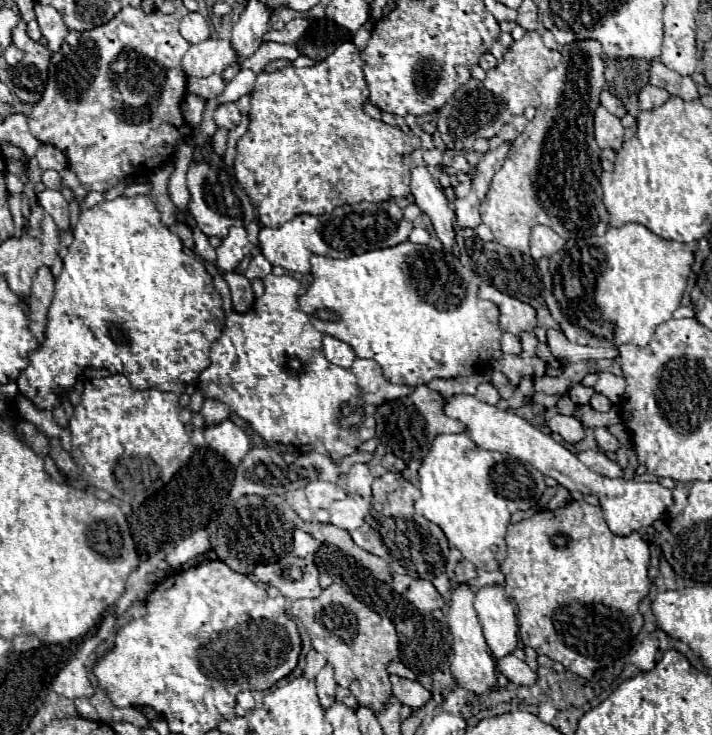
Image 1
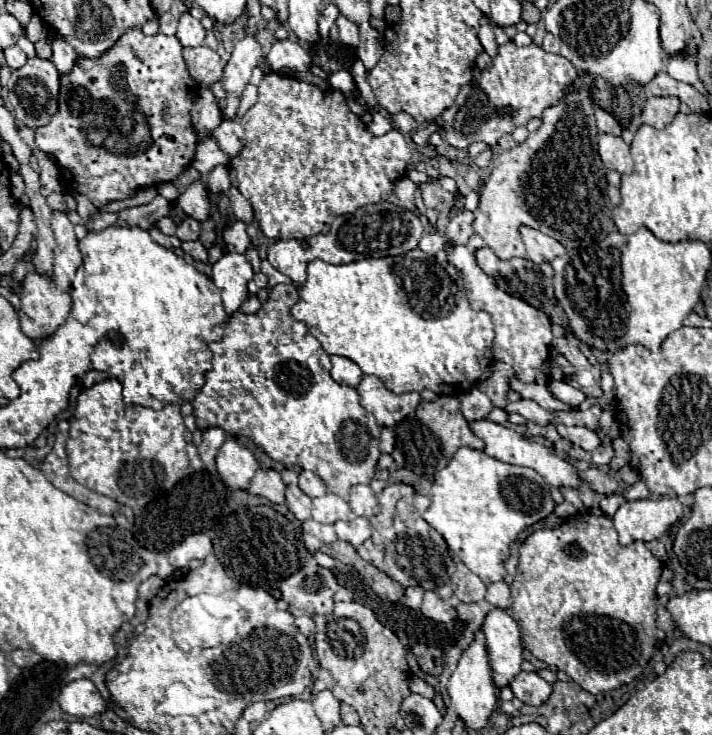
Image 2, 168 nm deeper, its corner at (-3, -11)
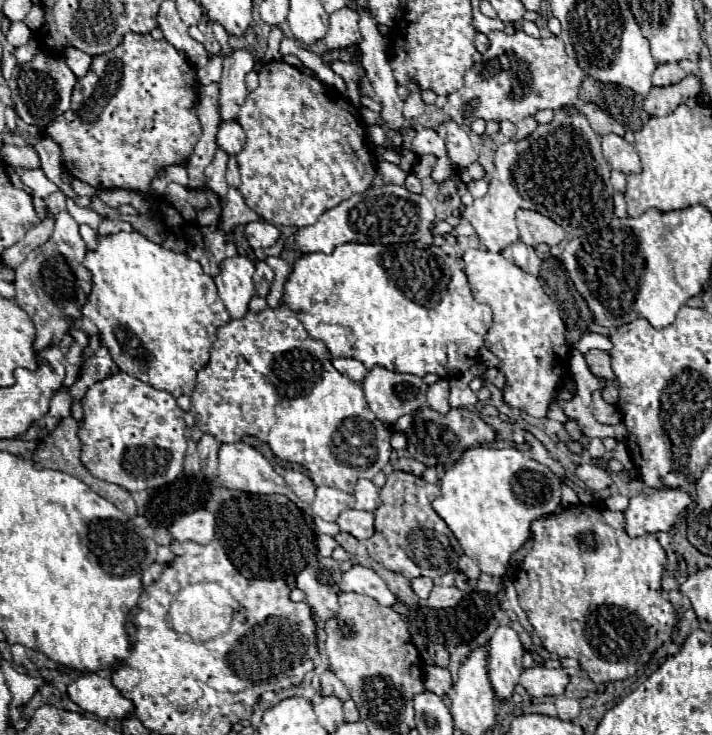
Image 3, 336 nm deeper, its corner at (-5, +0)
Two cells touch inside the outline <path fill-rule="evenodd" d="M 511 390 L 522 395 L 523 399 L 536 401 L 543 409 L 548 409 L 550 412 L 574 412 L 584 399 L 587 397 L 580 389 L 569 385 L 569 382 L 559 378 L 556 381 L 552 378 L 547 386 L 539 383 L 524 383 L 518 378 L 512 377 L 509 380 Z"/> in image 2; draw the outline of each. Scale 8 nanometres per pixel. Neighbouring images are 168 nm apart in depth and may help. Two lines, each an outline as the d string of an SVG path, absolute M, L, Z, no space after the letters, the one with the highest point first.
M515 376L510 378L509 386L511 390L520 393L523 399L536 401L540 407L548 409L550 412L574 412L576 410L576 407L571 407L571 405L567 405L559 399L555 399L554 396L550 394L547 386L540 385L539 383L524 383Z
M552 378L548 382L547 388L555 399L559 399L567 405L571 405L571 407L578 407L584 399L587 399L586 395L580 389L569 385L569 382L566 383L562 378L559 378L558 381Z

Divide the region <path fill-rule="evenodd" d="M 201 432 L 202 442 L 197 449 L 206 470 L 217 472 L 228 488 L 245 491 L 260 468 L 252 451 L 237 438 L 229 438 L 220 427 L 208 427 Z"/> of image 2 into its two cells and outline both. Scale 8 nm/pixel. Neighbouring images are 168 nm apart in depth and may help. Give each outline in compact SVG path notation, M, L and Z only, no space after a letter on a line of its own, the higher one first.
M208 427L201 430L202 442L197 448L200 459L204 462L204 466L208 472L215 472L215 457L218 450L226 439L229 439L225 429L220 427Z
M237 438L226 439L215 457L215 472L228 488L245 491L259 468L252 451L241 445Z

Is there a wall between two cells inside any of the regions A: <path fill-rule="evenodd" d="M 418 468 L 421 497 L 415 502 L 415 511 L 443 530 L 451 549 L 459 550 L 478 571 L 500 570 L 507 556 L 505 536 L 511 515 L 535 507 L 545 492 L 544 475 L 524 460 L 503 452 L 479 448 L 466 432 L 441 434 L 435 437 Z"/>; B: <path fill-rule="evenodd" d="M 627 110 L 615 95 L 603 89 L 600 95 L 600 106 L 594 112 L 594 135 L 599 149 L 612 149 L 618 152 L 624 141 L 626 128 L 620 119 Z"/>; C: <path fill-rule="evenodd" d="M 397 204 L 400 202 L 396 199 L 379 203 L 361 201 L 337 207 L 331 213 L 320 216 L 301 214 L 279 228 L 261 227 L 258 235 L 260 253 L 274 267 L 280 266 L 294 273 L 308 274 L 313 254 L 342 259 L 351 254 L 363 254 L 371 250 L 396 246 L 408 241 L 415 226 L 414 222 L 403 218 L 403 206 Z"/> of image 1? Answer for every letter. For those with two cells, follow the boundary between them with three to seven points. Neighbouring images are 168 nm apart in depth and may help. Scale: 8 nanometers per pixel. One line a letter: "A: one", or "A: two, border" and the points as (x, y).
A: one
B: two, border (600, 106), (603, 105), (620, 118)
C: one

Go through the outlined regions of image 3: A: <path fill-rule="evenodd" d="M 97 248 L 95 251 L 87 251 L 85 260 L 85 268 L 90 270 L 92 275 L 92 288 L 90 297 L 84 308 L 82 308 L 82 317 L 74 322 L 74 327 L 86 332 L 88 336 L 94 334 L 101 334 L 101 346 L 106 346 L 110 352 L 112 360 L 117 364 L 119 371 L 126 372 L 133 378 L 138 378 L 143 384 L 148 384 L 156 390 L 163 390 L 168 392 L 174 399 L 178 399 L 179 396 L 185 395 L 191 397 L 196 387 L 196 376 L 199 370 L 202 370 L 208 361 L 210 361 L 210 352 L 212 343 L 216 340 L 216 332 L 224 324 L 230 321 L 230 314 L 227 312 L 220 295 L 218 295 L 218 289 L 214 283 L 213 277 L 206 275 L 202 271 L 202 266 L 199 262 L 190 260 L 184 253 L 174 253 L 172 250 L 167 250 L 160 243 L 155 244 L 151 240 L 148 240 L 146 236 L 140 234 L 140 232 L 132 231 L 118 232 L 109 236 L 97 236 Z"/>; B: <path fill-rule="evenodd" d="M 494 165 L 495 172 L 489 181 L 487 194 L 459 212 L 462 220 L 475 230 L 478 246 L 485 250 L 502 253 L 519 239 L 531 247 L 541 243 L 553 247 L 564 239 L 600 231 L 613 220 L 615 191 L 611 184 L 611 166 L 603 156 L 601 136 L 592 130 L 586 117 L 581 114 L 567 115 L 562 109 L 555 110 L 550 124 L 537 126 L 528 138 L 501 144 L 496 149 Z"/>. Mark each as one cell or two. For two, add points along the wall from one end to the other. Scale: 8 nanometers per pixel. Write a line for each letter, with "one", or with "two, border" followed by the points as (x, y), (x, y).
A: one
B: two, border (568, 237), (549, 216), (535, 209), (520, 208), (515, 213), (515, 224), (519, 238)

